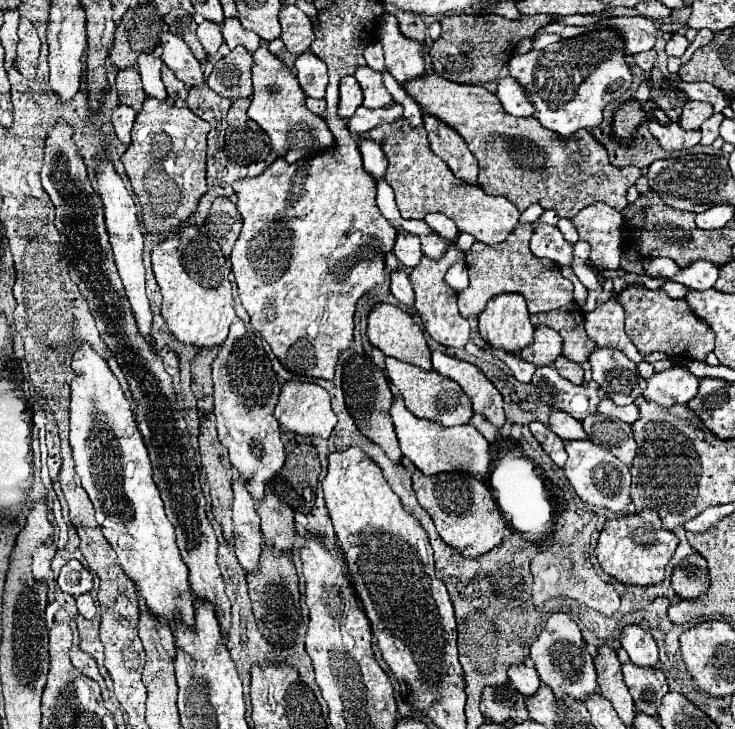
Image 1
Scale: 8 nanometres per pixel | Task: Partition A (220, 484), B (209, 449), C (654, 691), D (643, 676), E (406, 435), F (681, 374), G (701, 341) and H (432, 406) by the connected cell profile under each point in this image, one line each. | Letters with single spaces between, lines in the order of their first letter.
A B
C D
E
F
G
H

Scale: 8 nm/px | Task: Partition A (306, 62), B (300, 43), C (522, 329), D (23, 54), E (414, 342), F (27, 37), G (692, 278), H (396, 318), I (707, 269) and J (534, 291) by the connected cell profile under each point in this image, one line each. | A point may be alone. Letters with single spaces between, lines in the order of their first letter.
A
B
C
D F
E H
G I
J

